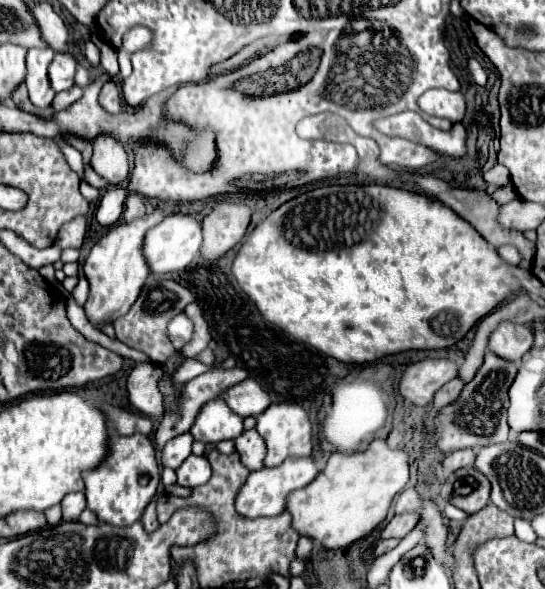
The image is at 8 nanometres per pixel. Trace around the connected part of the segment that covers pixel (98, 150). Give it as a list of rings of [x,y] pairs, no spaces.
[[[98,134],[92,144],[92,168],[110,184],[124,182],[130,172],[130,162],[124,146],[112,134]]]

